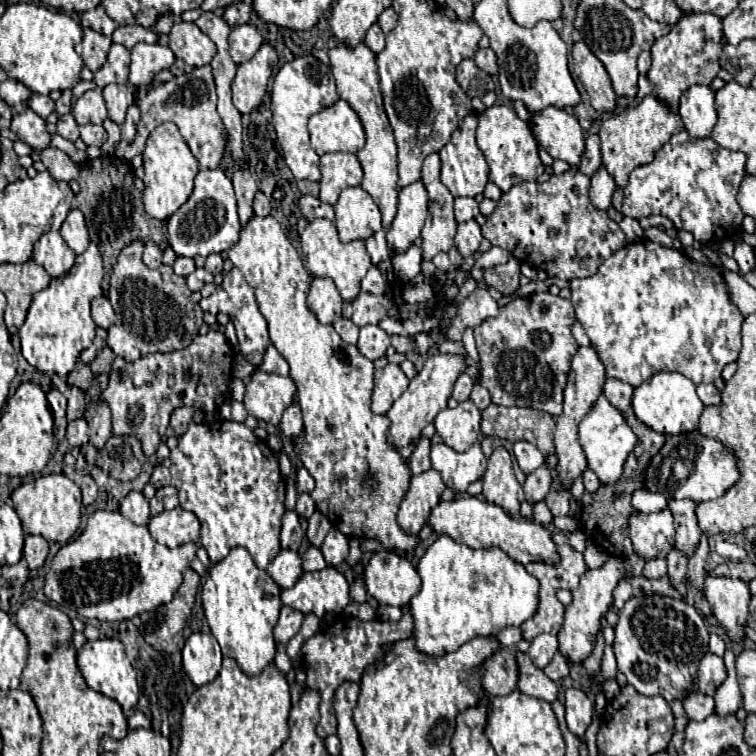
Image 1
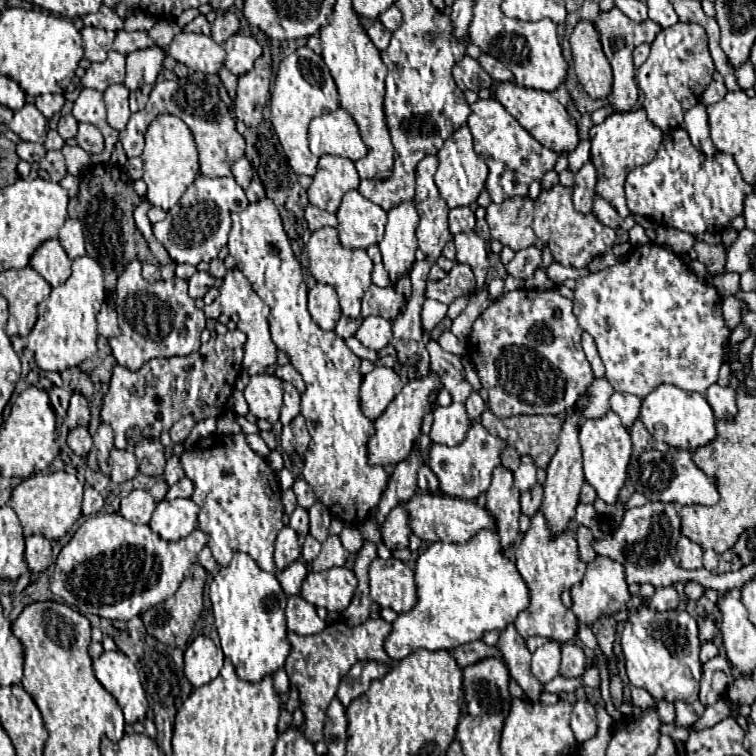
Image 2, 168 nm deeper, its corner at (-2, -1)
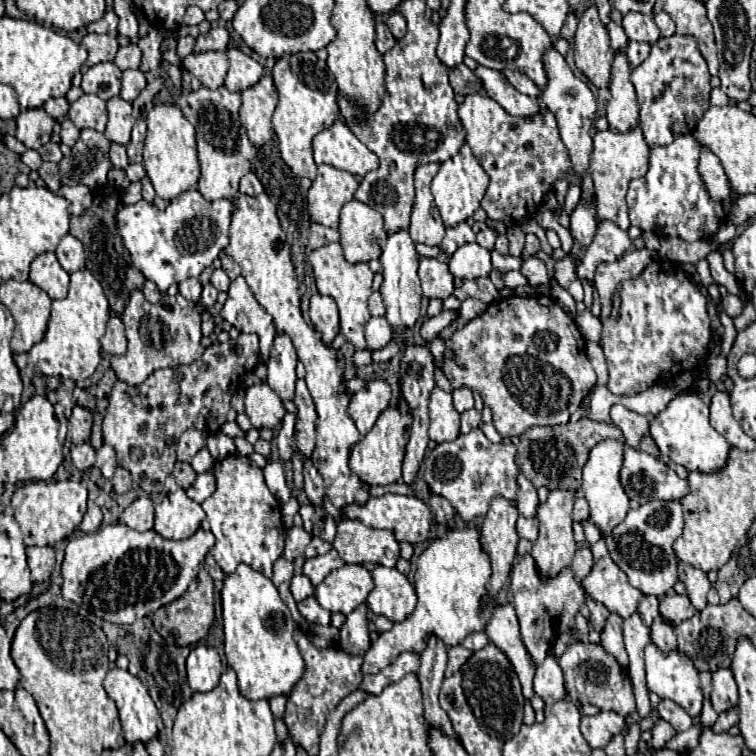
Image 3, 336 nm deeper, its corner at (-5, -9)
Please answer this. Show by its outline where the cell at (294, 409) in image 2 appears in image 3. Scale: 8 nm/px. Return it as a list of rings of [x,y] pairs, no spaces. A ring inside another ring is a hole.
[[[278,333],[274,337],[268,365],[268,385],[276,391],[280,399],[294,397],[294,383],[296,383],[296,349],[292,339],[286,333]]]

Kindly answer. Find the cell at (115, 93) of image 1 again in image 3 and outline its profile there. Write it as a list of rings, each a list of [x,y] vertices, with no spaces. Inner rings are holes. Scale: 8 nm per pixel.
[[[120,97],[108,99],[108,125],[104,135],[120,145],[128,145],[130,131],[134,127],[136,119],[132,115],[132,105]]]

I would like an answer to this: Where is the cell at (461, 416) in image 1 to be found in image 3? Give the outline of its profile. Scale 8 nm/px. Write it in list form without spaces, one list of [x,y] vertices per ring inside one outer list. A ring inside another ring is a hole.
[[[434,387],[428,401],[430,427],[428,435],[436,443],[452,441],[460,435],[460,413],[452,405],[452,395],[440,387]]]

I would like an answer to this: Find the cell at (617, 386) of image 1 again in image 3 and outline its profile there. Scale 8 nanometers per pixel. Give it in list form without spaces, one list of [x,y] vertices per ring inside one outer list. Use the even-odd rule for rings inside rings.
[[[616,403],[610,407],[610,417],[612,421],[622,429],[624,433],[624,439],[626,439],[626,445],[638,449],[640,445],[640,439],[644,435],[648,435],[648,427],[650,427],[650,419],[640,415],[640,413],[634,413],[630,409],[626,409],[624,405]]]

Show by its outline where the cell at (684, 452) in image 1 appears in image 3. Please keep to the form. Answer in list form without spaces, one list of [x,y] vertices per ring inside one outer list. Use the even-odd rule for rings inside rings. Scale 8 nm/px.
[[[624,445],[620,483],[630,501],[646,503],[652,499],[682,499],[688,493],[688,481],[680,479],[666,463]]]

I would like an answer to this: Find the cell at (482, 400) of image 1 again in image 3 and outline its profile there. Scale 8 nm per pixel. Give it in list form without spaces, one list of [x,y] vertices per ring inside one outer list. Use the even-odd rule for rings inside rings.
[[[476,409],[464,411],[464,413],[462,413],[462,419],[460,419],[460,433],[468,433],[468,431],[472,431],[474,427],[478,427],[478,425],[482,423],[480,417],[482,417],[482,415],[480,415]]]

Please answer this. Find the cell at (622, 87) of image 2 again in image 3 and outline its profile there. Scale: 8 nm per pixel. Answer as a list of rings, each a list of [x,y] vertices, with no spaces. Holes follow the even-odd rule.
[[[616,53],[612,63],[612,75],[608,85],[612,97],[606,103],[606,117],[610,129],[616,133],[626,133],[638,125],[638,103],[636,93],[630,83],[630,65],[624,53]]]

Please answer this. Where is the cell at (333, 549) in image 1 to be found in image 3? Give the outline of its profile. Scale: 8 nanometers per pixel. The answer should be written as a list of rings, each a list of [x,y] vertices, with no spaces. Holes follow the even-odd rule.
[[[336,549],[328,551],[328,555],[318,555],[318,557],[310,557],[304,563],[304,575],[312,581],[312,585],[316,587],[318,583],[322,583],[322,579],[334,571],[340,569],[344,565],[344,561],[338,557]]]

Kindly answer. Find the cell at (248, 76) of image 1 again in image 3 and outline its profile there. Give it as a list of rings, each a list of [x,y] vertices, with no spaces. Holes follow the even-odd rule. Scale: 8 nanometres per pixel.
[[[264,75],[254,87],[242,91],[242,107],[240,107],[240,123],[246,127],[250,141],[256,147],[266,145],[272,131],[272,113],[278,103],[278,93],[270,75]]]

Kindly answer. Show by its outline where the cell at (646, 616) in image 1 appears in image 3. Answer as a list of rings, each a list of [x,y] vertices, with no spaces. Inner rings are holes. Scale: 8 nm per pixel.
[[[654,643],[646,645],[644,649],[646,657],[646,681],[648,689],[660,695],[662,699],[672,699],[676,701],[682,709],[688,711],[690,717],[698,717],[702,711],[702,691],[700,691],[700,681],[698,681],[698,671],[692,667],[692,661],[678,651],[672,651],[670,655],[662,655]]]

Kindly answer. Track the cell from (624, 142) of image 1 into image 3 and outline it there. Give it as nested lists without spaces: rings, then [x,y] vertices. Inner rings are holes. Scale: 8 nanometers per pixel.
[[[640,127],[628,133],[614,133],[608,129],[608,131],[598,131],[594,135],[590,173],[596,187],[596,215],[600,221],[612,221],[624,231],[630,227],[628,207],[626,207],[626,189],[630,179],[642,177],[648,171],[648,151],[650,147],[646,145]]]

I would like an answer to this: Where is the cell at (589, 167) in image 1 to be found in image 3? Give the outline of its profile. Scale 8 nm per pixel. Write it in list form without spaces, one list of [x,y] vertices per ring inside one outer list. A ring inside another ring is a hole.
[[[578,203],[574,213],[570,215],[570,233],[580,247],[588,247],[596,233],[596,211],[594,205]]]

